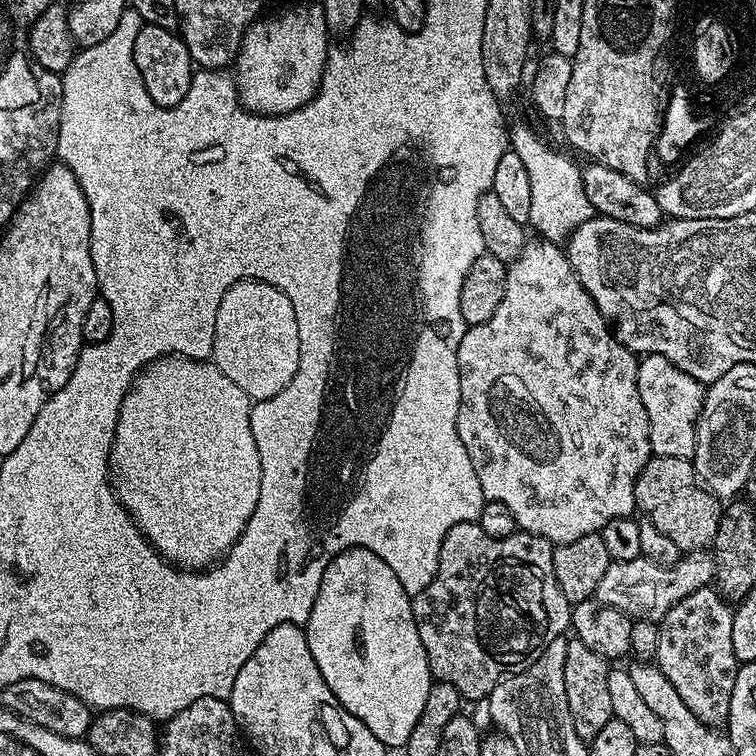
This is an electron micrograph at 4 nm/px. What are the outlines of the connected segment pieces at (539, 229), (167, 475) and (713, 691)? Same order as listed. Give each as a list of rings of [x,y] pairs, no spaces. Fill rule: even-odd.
[[[543,135],[536,138],[536,160],[532,160],[532,148],[528,148],[528,160],[523,160],[530,177],[530,218],[528,224],[533,233],[553,242],[567,241],[582,222],[592,219],[594,213],[590,200],[582,186],[581,165],[575,164],[564,152],[548,145]]]
[[[169,354],[159,360],[151,361],[139,369],[138,375],[132,380],[130,387],[124,393],[124,401],[118,414],[116,433],[112,443],[112,453],[108,459],[110,465],[110,483],[115,491],[116,499],[126,511],[132,515],[132,521],[140,527],[140,533],[151,542],[152,547],[164,557],[165,561],[179,566],[184,570],[204,570],[217,563],[225,552],[232,548],[232,543],[242,534],[250,514],[254,514],[260,489],[260,457],[261,445],[254,431],[254,416],[252,420],[254,401],[238,388],[222,370],[204,358],[178,356]]]
[[[712,586],[682,598],[659,621],[660,632],[654,657],[662,674],[670,678],[674,690],[678,690],[682,702],[690,706],[694,716],[719,729],[728,723],[738,667],[732,641],[733,611],[733,605]]]

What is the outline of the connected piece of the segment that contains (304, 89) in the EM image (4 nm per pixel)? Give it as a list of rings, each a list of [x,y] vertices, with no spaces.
[[[313,6],[309,12],[288,12],[285,16],[264,19],[260,18],[249,24],[240,42],[240,50],[234,61],[236,90],[240,93],[241,105],[249,112],[256,112],[259,116],[290,114],[316,97],[324,68],[328,65],[330,33],[328,24],[324,21],[324,9]]]

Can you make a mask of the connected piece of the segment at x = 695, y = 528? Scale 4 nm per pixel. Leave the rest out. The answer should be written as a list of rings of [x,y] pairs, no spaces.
[[[653,455],[636,479],[636,507],[684,554],[707,549],[718,534],[721,501],[700,482],[691,459]]]

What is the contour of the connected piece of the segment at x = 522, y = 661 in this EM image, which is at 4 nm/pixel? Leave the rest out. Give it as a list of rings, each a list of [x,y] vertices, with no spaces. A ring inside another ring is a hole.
[[[462,522],[450,529],[442,542],[436,577],[430,582],[430,586],[426,586],[426,590],[417,592],[411,597],[414,622],[418,626],[418,638],[422,638],[422,646],[426,650],[426,658],[432,671],[433,681],[454,686],[454,690],[458,690],[458,694],[465,701],[483,701],[494,690],[494,686],[498,686],[500,680],[503,680],[509,673],[521,672],[522,669],[540,657],[540,651],[550,642],[554,642],[554,638],[564,636],[569,631],[573,605],[569,604],[562,594],[562,590],[558,590],[558,582],[554,578],[554,570],[552,569],[554,566],[553,547],[554,545],[546,538],[523,530],[517,530],[506,538],[490,538],[490,534],[486,534],[486,530],[482,530],[479,522]]]

